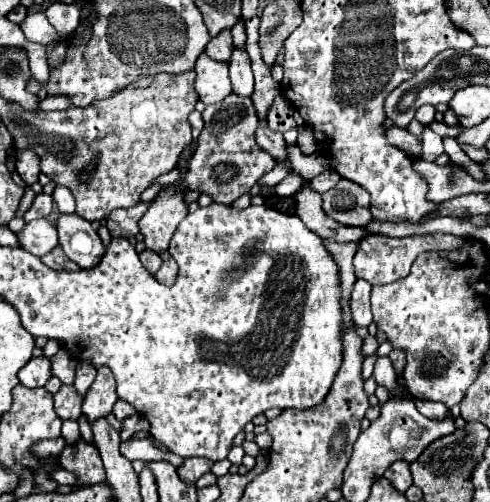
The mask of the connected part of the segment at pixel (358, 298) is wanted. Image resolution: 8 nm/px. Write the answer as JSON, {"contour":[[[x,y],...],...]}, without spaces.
{"contour":[[[357,279],[353,287],[353,295],[351,295],[351,313],[357,327],[369,327],[373,321],[369,293],[371,293],[371,285],[363,279]]]}

